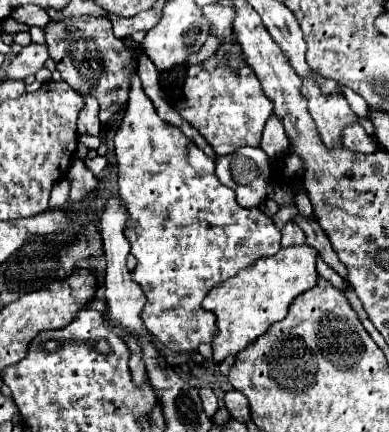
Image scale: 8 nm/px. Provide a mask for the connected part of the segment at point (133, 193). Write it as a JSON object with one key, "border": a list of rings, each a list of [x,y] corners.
{"border":[[[135,76],[135,78],[131,80],[131,94],[129,94],[129,102],[127,102],[127,112],[125,112],[121,124],[119,124],[117,132],[115,132],[115,154],[117,154],[117,168],[119,168],[119,198],[121,198],[121,202],[123,202],[125,210],[127,210],[127,214],[129,214],[129,220],[127,220],[123,232],[125,232],[127,240],[129,240],[129,244],[131,244],[131,254],[137,258],[137,266],[135,266],[135,270],[131,272],[131,278],[143,288],[143,292],[145,292],[145,296],[147,296],[147,304],[145,304],[145,308],[143,308],[143,322],[145,322],[145,326],[149,328],[149,332],[151,332],[163,346],[167,346],[167,348],[173,350],[173,352],[193,352],[193,350],[197,350],[199,344],[205,344],[205,342],[209,344],[209,342],[213,342],[213,338],[215,338],[215,334],[217,334],[217,324],[215,324],[217,320],[215,320],[215,314],[213,314],[213,312],[209,312],[209,310],[205,310],[205,308],[201,306],[203,298],[209,294],[209,290],[211,290],[213,286],[217,286],[219,282],[223,282],[223,280],[235,276],[237,270],[243,268],[245,264],[251,264],[251,262],[255,262],[255,258],[261,258],[261,256],[277,254],[279,248],[281,248],[281,230],[275,226],[273,218],[271,218],[269,214],[265,214],[265,212],[263,212],[261,208],[257,208],[257,206],[255,206],[255,208],[243,208],[243,206],[239,206],[239,204],[235,202],[235,192],[233,192],[231,188],[223,186],[223,184],[217,180],[217,176],[215,176],[215,162],[213,162],[211,158],[207,158],[207,156],[203,154],[203,150],[199,150],[197,146],[191,146],[191,150],[189,150],[189,162],[187,162],[187,144],[189,144],[189,142],[187,142],[187,136],[185,136],[177,126],[173,126],[173,124],[169,124],[169,122],[165,122],[165,120],[161,120],[161,118],[157,116],[151,98],[149,98],[149,96],[143,92],[143,88],[141,88],[139,76]]]}

